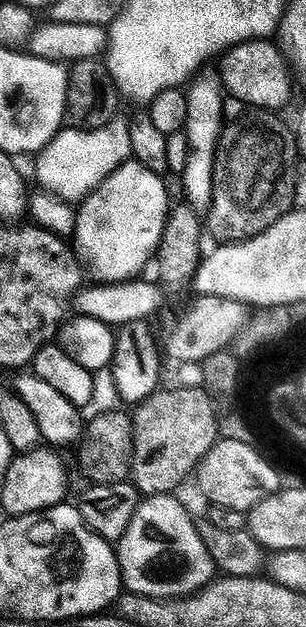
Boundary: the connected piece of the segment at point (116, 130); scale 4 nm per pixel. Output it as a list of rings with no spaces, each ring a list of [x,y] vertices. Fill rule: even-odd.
[[[118,116],[111,124],[107,124],[98,130],[63,128],[41,149],[41,153],[36,155],[37,178],[42,182],[41,186],[46,191],[61,198],[62,201],[70,204],[80,204],[86,198],[90,198],[124,162],[130,161],[132,152],[129,123],[124,117]]]

